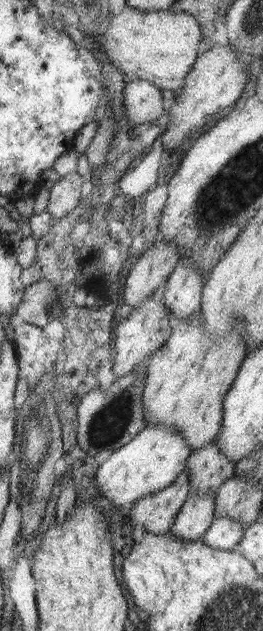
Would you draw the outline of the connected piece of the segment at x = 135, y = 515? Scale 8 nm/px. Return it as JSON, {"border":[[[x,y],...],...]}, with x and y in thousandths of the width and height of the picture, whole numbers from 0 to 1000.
{"border":[[[696,746],[650,770],[635,770],[597,783],[521,791],[487,810],[506,840],[521,830],[536,830],[551,842],[589,848],[639,845],[658,834],[665,818],[726,778],[719,750]]]}

